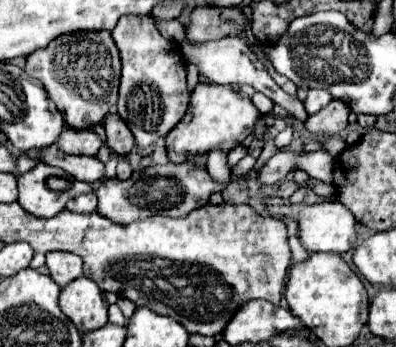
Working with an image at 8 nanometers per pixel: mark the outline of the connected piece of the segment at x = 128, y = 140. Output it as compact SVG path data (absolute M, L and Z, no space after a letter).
M115 114L105 118L105 132L107 132L107 146L117 156L127 156L135 148L135 138L127 124Z

